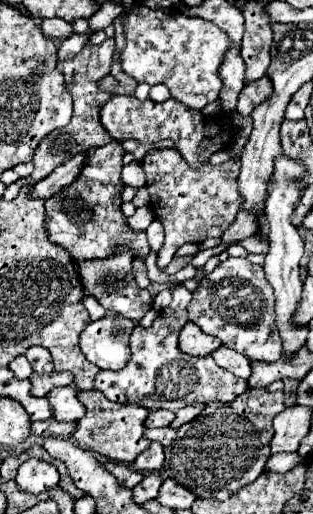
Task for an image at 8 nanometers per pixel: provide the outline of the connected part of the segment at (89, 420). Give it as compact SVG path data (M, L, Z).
M80 390L80 400L86 402L86 416L78 422L78 432L72 434L72 438L84 448L94 450L114 462L132 464L136 456L150 446L150 440L144 438L144 420L150 414L146 406L140 404L116 404L110 402L102 392L98 390Z

